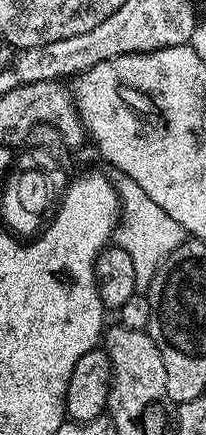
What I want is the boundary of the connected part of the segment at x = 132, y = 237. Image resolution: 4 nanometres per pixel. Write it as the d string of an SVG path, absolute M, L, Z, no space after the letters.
M120 176L115 183L117 190L120 217L114 232L115 243L127 251L127 255L134 264L135 287L138 293L146 294L151 279L158 267L165 261L167 255L186 240L185 229L179 227L175 219L159 207L154 200L134 180L127 176Z

